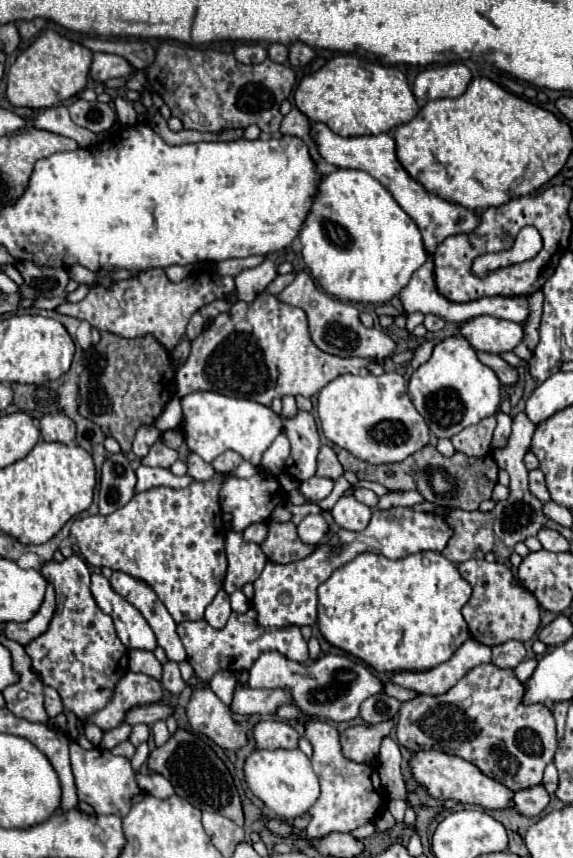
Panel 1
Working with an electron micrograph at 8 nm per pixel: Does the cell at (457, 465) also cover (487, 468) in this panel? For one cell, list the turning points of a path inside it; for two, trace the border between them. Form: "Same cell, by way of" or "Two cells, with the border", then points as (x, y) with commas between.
Same cell, by way of (472, 469)

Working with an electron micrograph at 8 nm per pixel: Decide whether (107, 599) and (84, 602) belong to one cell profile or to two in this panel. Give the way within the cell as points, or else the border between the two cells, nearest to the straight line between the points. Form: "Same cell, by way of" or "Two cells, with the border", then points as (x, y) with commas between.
Two cells, with the border (92, 570), (90, 585), (92, 595), (98, 607), (106, 615), (112, 617), (120, 641), (129, 650)

